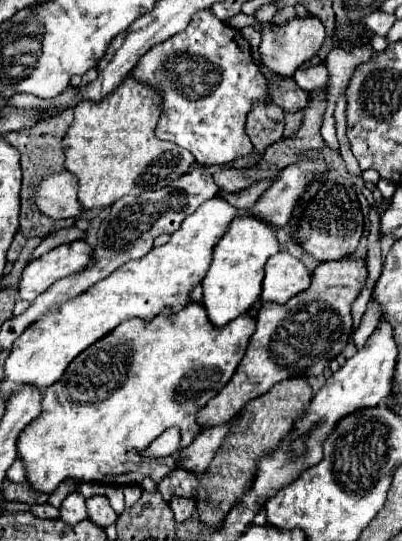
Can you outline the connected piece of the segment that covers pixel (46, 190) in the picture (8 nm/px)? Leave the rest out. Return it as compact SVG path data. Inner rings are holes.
M68 171L52 173L38 183L34 189L34 203L42 215L50 219L66 219L66 217L80 217L84 211L80 209L76 197L78 179Z

